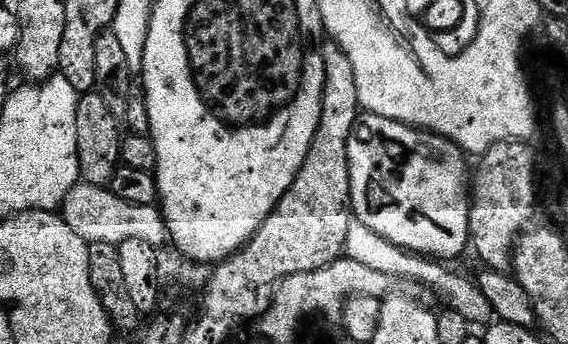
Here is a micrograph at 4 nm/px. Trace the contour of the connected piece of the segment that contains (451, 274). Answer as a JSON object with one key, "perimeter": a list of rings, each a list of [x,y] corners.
{"perimeter":[[[355,220],[349,229],[345,254],[351,260],[359,260],[359,264],[367,264],[367,268],[375,268],[375,272],[383,272],[390,280],[397,278],[410,278],[413,282],[422,282],[425,286],[433,286],[437,282],[437,290],[446,298],[448,309],[457,310],[474,327],[485,328],[494,321],[495,315],[487,297],[480,290],[478,283],[471,277],[464,278],[453,270],[448,270],[448,265],[434,260],[428,256],[410,254],[408,250],[400,250],[383,236],[371,232],[364,221]]]}

